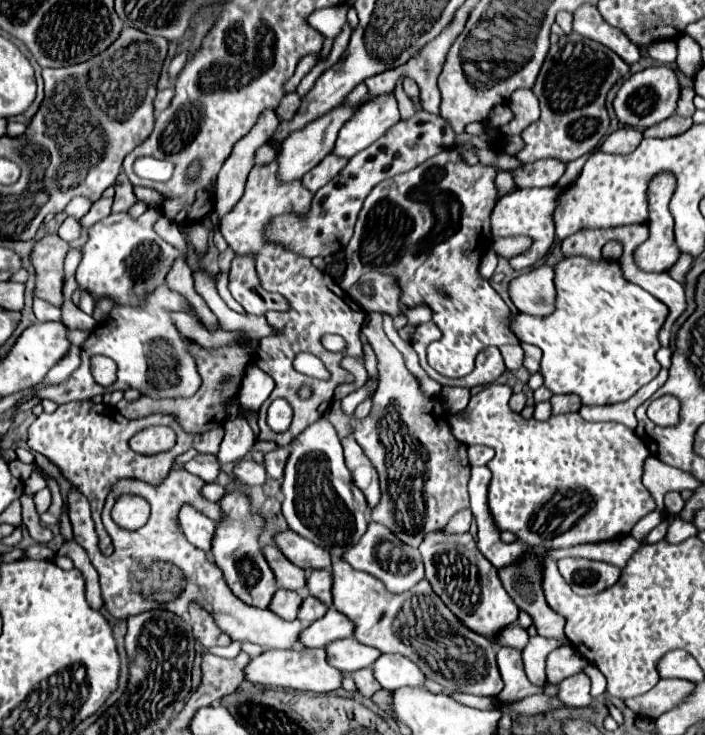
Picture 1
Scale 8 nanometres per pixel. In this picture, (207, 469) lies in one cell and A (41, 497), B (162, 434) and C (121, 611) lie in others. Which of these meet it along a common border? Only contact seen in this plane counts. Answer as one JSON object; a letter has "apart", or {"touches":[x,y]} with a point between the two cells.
{"A":"apart","B":"apart","C":{"touches":[195,474]}}

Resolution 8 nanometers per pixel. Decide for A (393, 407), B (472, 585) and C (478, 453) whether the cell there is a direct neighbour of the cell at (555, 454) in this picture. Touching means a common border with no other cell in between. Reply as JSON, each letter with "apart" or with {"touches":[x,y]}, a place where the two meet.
{"A":{"touches":[453,433]},"B":{"touches":[485,556]},"C":{"touches":[487,446]}}

